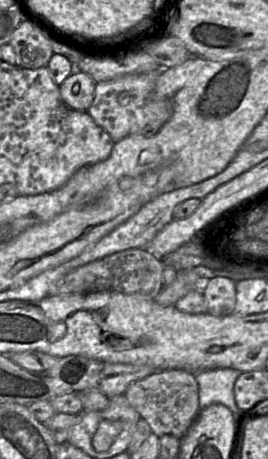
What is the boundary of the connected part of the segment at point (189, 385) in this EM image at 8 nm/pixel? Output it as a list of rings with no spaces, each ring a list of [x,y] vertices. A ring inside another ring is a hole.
[[[184,369],[156,371],[132,383],[124,393],[130,405],[149,424],[152,433],[182,438],[196,420],[199,412],[199,386],[196,374]]]

